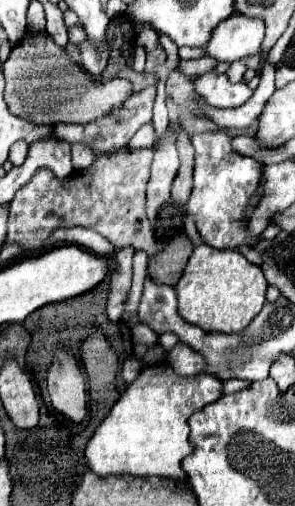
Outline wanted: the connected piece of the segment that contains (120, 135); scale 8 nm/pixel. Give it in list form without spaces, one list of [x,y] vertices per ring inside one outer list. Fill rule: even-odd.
[[[147,86],[147,88],[139,90],[139,92],[135,92],[133,96],[129,96],[119,108],[111,110],[111,114],[107,114],[101,120],[95,120],[95,122],[89,122],[89,124],[83,124],[83,126],[55,126],[57,136],[65,138],[69,144],[81,142],[81,144],[91,146],[93,152],[95,152],[95,158],[99,158],[101,154],[113,154],[117,150],[123,150],[123,148],[129,146],[129,140],[133,138],[133,134],[145,122],[151,122],[155,96],[157,96],[157,88],[155,86]]]

